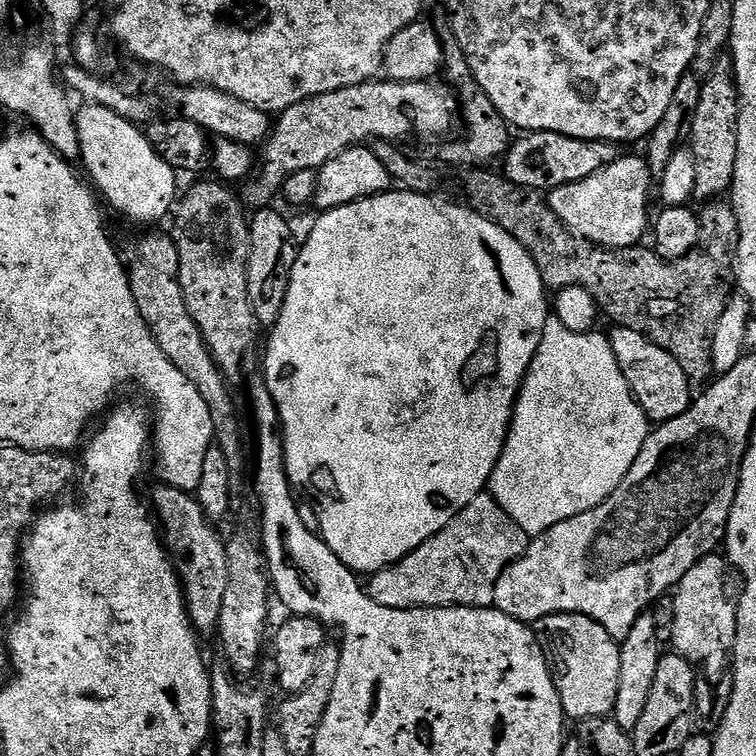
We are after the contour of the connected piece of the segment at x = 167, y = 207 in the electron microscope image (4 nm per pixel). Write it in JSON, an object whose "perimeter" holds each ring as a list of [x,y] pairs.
{"perimeter":[[[84,104],[81,109],[76,112],[80,160],[88,171],[87,179],[102,200],[104,195],[103,203],[136,224],[159,225],[156,223],[173,211],[178,200],[176,169],[156,153],[137,125],[126,122],[126,118],[114,114],[114,110],[106,110],[106,106],[98,104]]]}

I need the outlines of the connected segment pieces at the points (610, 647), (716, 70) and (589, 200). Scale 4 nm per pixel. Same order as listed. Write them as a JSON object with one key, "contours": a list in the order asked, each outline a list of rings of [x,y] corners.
{"contours":[[[[559,612],[543,616],[535,621],[536,640],[542,646],[542,654],[548,663],[562,710],[569,721],[579,722],[584,719],[612,716],[618,698],[618,670],[620,669],[620,644],[598,622],[573,612]]],[[[721,54],[716,57],[710,74],[703,77],[702,99],[698,101],[698,110],[694,110],[694,122],[687,135],[694,154],[694,190],[697,201],[711,202],[723,197],[732,187],[734,166],[738,162],[739,113],[740,99],[736,75],[732,69],[732,57]]],[[[622,154],[614,162],[610,162],[610,166],[606,166],[602,170],[598,170],[598,174],[590,174],[590,178],[582,178],[582,182],[570,182],[566,186],[558,186],[553,192],[547,193],[546,199],[548,204],[554,210],[554,214],[558,214],[558,218],[566,227],[571,230],[576,236],[580,236],[584,240],[590,241],[592,244],[599,244],[602,248],[635,248],[641,243],[640,240],[645,239],[646,233],[650,228],[650,216],[648,220],[648,203],[654,200],[654,173],[648,169],[647,159],[643,155],[640,156],[628,156],[628,154]]]]}

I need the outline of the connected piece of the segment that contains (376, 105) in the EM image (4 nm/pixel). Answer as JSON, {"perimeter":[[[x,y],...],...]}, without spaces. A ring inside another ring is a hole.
{"perimeter":[[[376,78],[366,84],[350,86],[342,90],[334,90],[330,94],[318,94],[314,98],[306,98],[286,111],[279,113],[270,135],[263,145],[264,157],[259,157],[258,171],[243,185],[242,200],[249,209],[267,208],[272,199],[281,195],[281,183],[288,177],[302,170],[318,170],[326,162],[342,154],[345,148],[367,145],[374,140],[391,140],[400,142],[403,136],[417,132],[420,136],[432,140],[435,136],[444,136],[458,120],[458,100],[451,87],[443,83],[436,84],[415,80],[414,82],[398,82],[387,78]]]}

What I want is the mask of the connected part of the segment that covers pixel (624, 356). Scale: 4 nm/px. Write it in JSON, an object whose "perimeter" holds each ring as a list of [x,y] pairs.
{"perimeter":[[[619,326],[610,332],[614,358],[618,358],[618,366],[634,394],[634,398],[642,406],[653,425],[670,422],[670,418],[678,418],[678,414],[686,414],[686,410],[694,399],[693,381],[688,379],[686,370],[678,366],[678,358],[674,358],[662,346],[650,342],[638,330],[630,330]]]}

